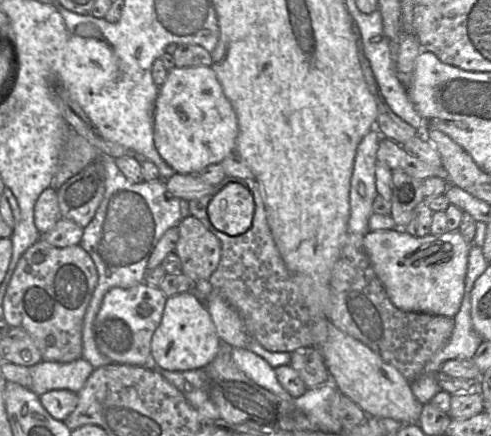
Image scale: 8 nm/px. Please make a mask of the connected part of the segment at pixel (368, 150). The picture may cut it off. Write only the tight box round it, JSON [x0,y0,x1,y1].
[348,128,380,235]

